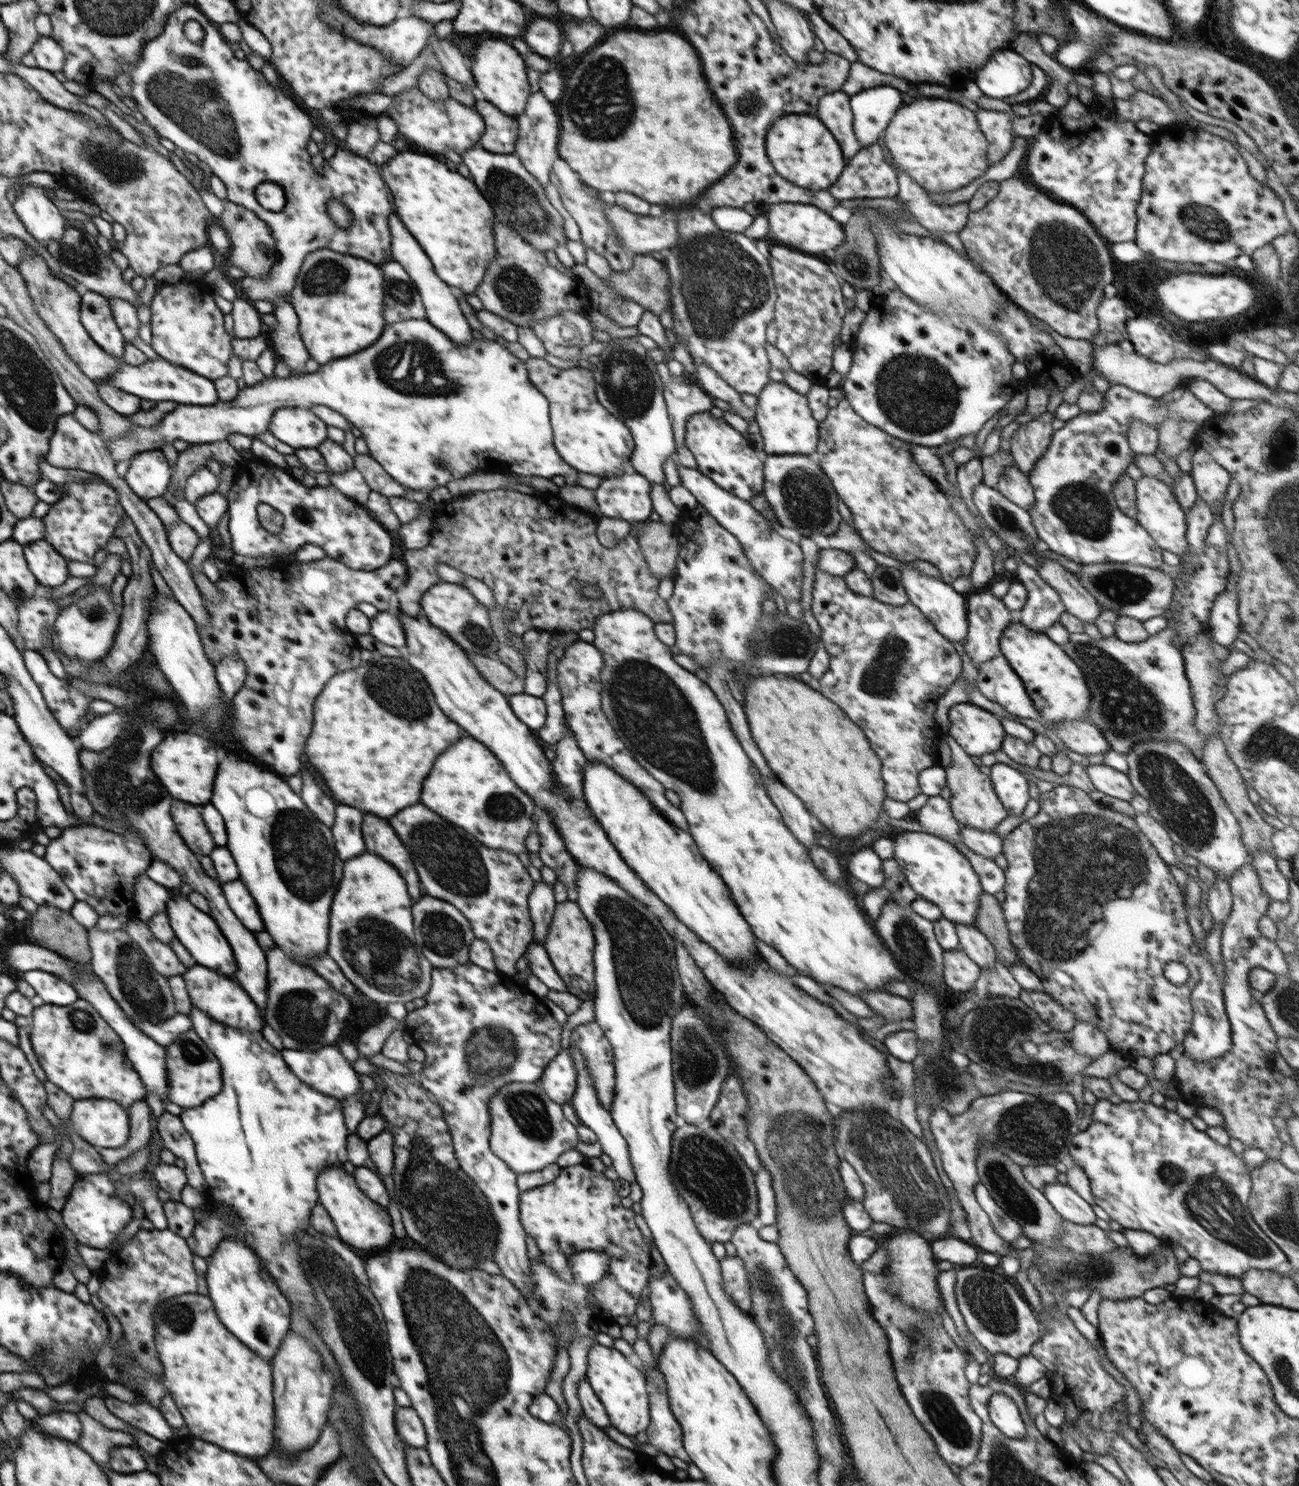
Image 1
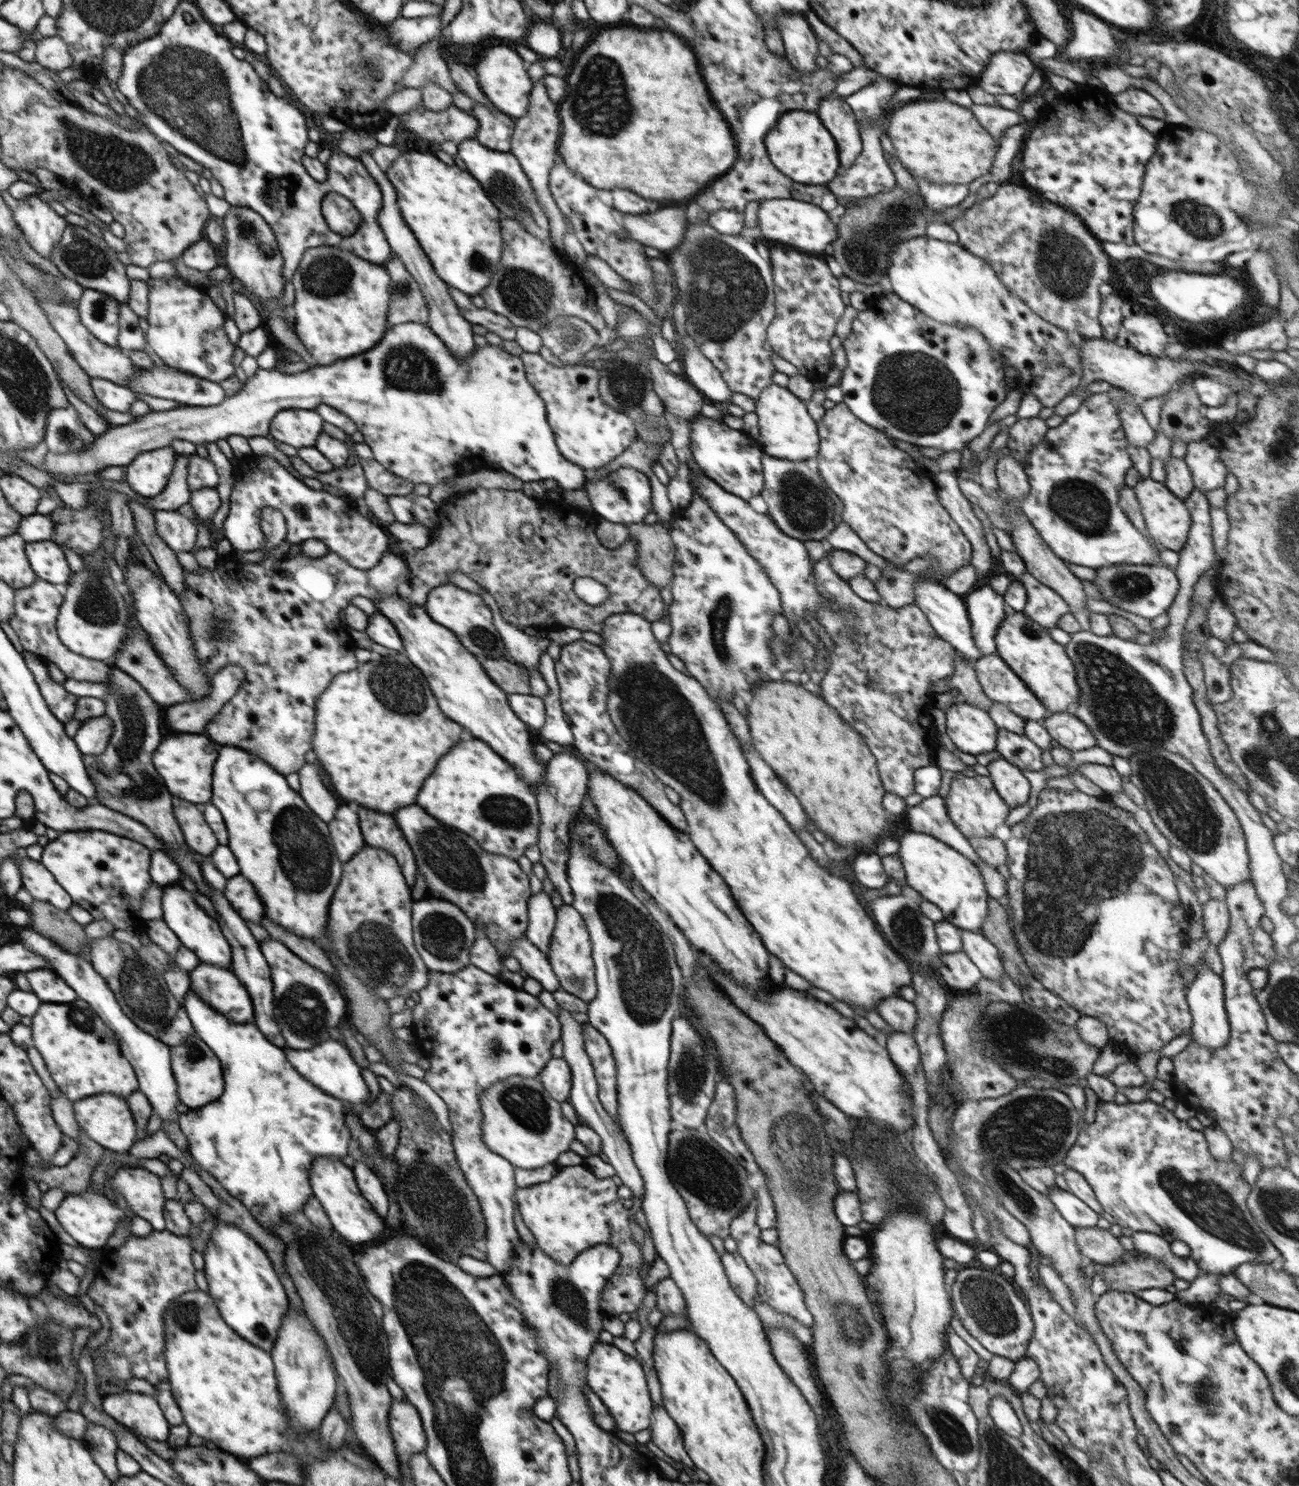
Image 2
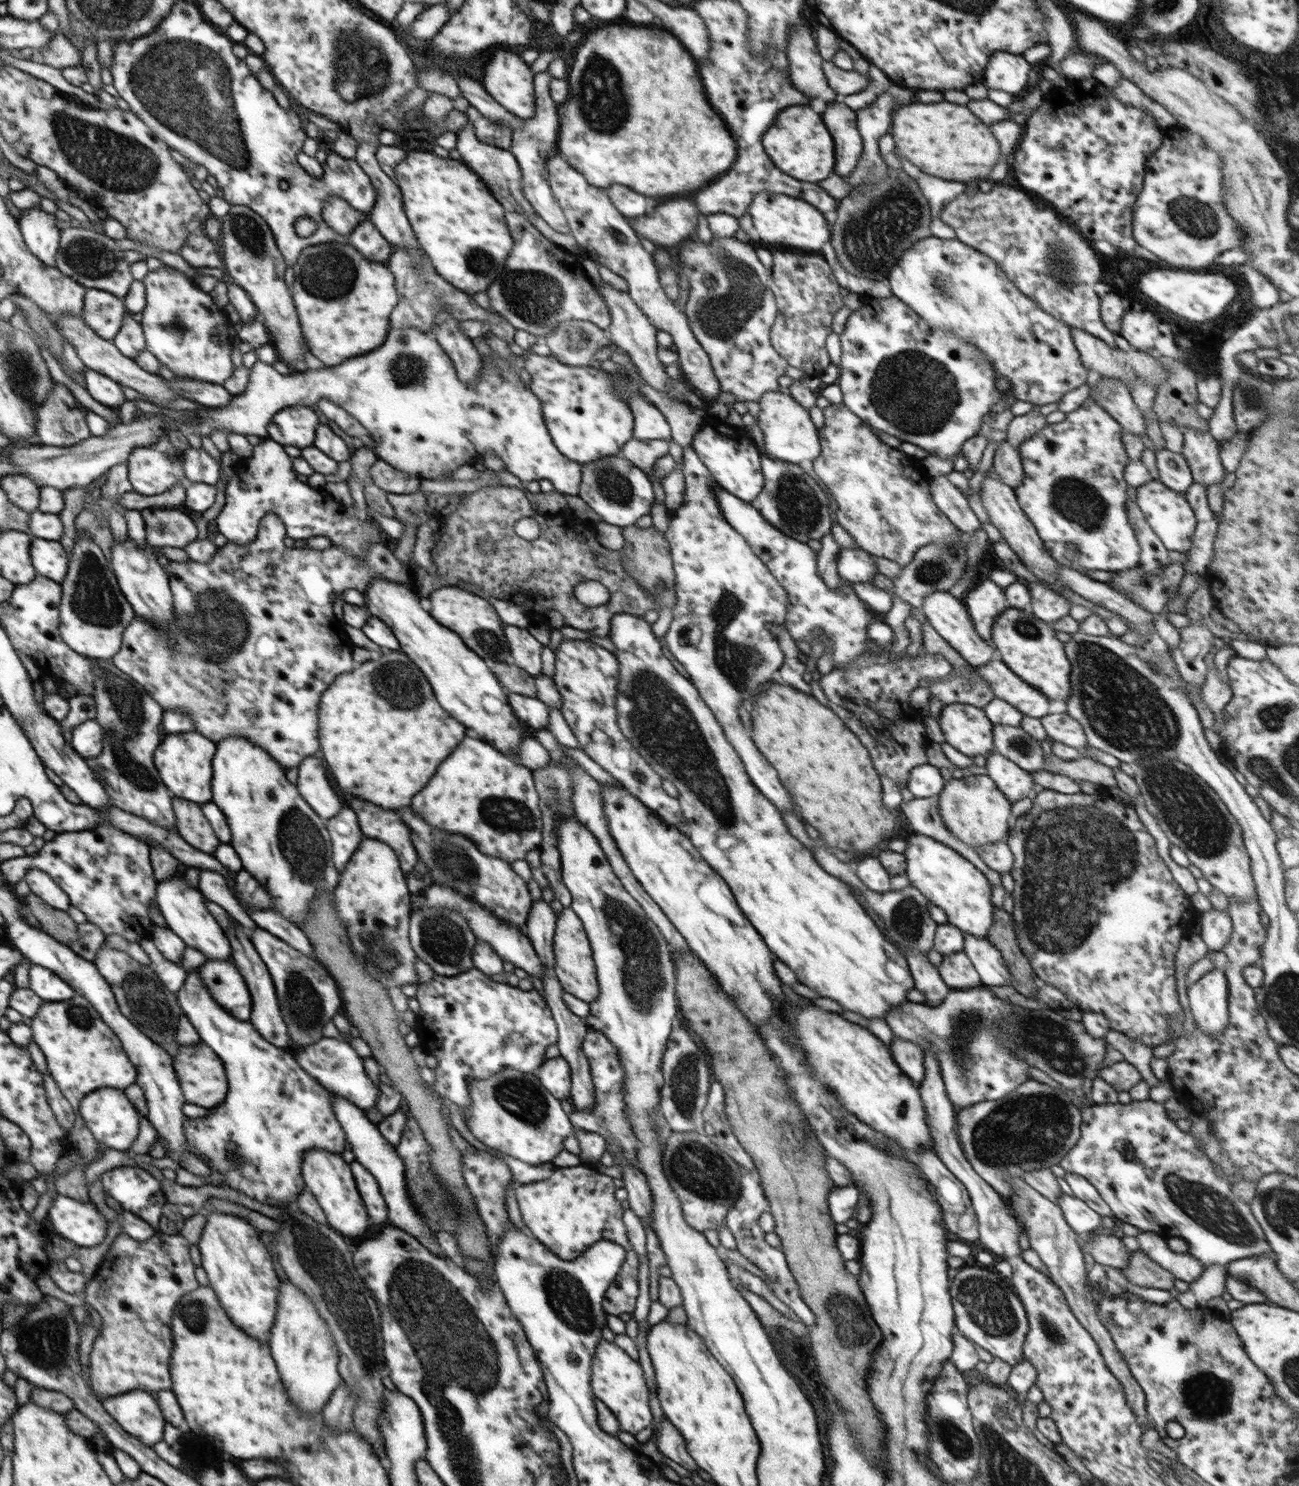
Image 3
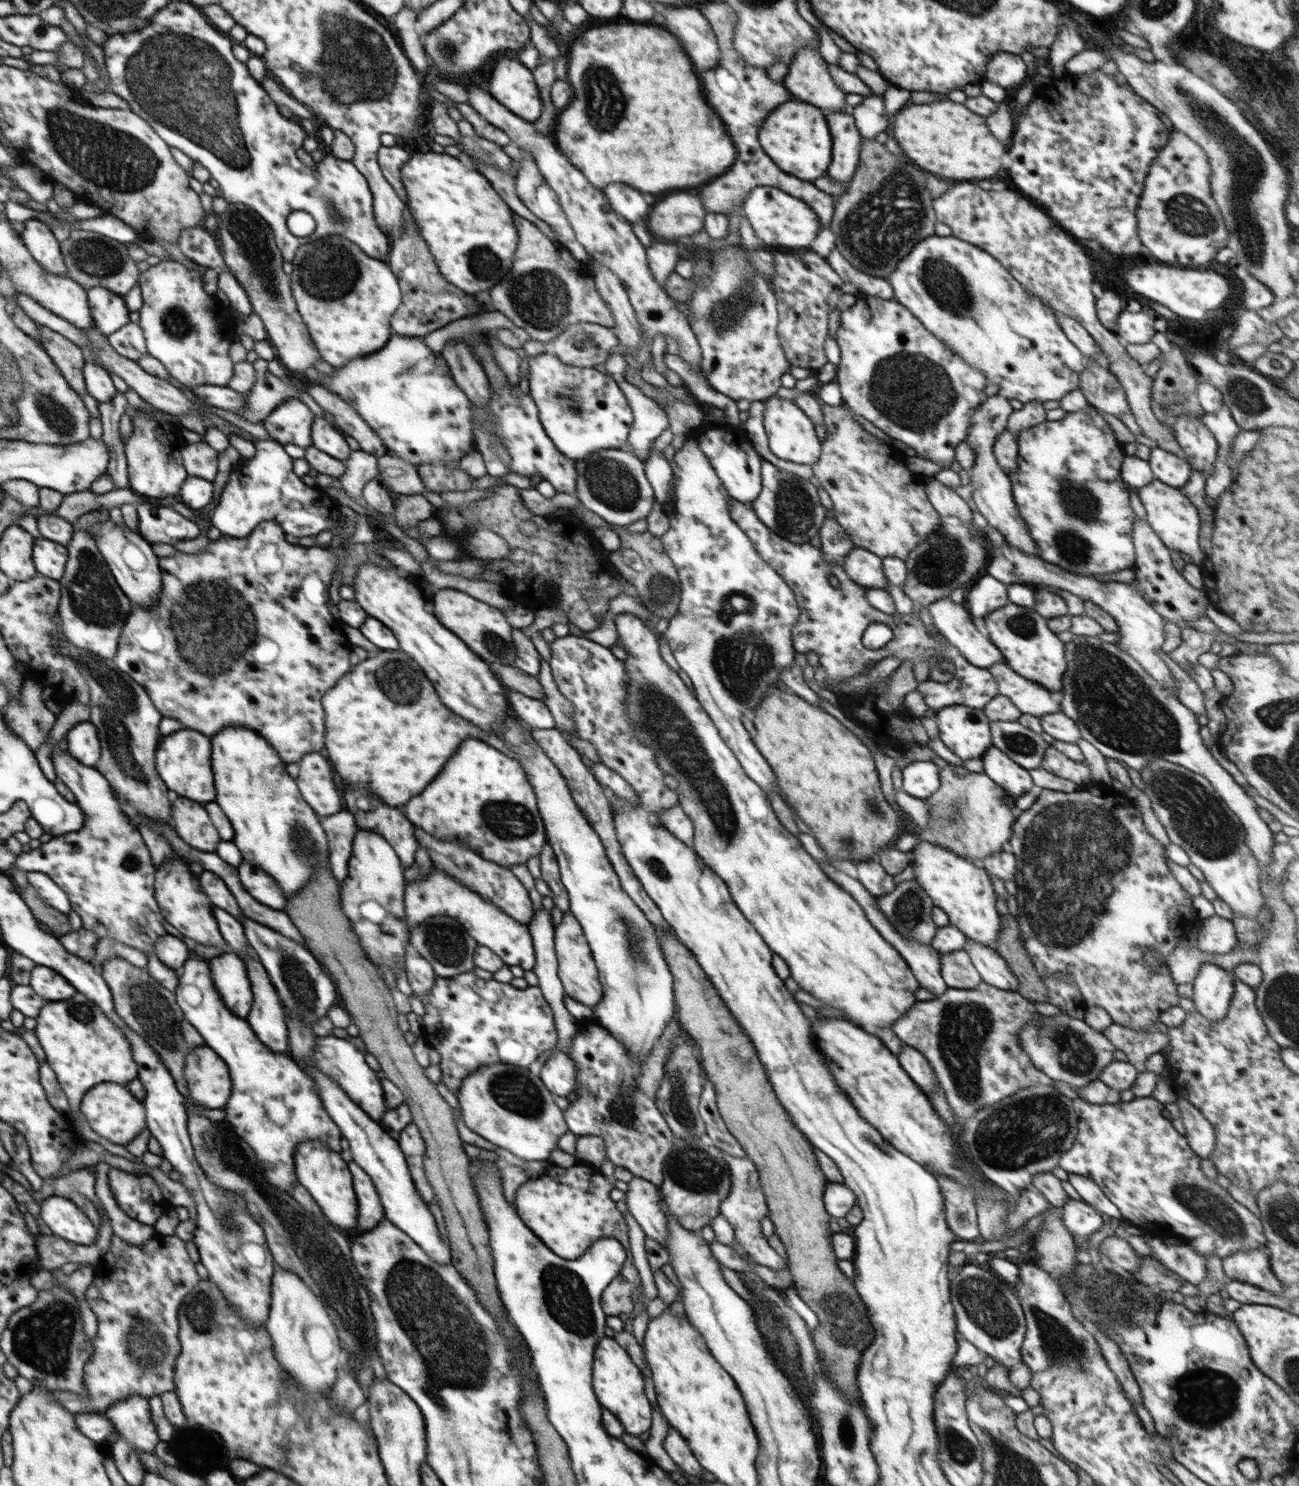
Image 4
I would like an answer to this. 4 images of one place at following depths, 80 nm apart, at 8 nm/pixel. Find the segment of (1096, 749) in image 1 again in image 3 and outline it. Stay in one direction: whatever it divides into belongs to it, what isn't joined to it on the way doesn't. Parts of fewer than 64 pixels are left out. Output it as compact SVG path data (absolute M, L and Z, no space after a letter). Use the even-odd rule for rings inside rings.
M1048 713L1041 718L1046 734L1053 741L1063 742L1084 750L1088 746L1088 739L1083 726L1066 713Z

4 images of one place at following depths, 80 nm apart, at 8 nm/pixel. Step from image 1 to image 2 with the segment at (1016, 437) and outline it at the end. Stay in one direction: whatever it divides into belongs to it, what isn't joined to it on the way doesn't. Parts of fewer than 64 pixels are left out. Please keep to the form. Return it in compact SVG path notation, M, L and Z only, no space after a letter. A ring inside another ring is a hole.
M1040 417L1019 418L1009 428L1008 446L1011 455L1022 465L1025 464L1030 448L1044 440L1047 430L1046 420Z

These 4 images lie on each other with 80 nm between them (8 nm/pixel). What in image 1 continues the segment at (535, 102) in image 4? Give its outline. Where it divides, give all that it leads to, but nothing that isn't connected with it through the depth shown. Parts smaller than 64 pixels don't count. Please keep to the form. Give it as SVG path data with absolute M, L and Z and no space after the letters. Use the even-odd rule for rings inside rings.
M486 40L472 54L470 68L477 90L482 92L482 98L496 106L503 114L517 118L525 112L531 87L527 78L527 65L521 54L506 41Z

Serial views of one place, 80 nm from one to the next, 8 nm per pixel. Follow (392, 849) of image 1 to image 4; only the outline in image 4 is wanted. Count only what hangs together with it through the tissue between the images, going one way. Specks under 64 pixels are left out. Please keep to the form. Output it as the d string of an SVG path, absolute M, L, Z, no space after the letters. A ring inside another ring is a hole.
M356 786L346 790L344 802L348 808L344 809L352 812L355 823L362 830L374 830L374 832L382 834L396 851L403 868L412 866L419 844L414 836L414 828L406 820L406 816L400 810L382 804L374 794L370 796L370 804L372 804L370 810L358 810L358 806L356 806L358 796L360 796L360 790Z

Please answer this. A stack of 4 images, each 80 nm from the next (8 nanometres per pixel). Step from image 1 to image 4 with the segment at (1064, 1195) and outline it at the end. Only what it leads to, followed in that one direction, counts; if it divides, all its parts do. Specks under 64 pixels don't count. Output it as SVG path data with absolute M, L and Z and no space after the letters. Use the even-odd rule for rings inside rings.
M1070 1198L1060 1209L1064 1226L1076 1238L1078 1246L1082 1238L1090 1236L1104 1224L1100 1213L1084 1201Z

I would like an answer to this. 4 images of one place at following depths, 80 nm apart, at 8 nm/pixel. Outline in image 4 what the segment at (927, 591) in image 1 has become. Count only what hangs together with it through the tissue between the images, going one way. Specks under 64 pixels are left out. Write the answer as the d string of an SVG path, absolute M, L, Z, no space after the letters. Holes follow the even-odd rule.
M946 597L932 602L932 604L928 606L928 610L934 621L934 627L940 631L940 635L942 635L948 643L954 645L970 664L978 668L987 669L996 663L1006 663L1000 649L992 644L988 637L982 636L976 629L976 626L972 623L970 613L964 604L955 604L949 597Z

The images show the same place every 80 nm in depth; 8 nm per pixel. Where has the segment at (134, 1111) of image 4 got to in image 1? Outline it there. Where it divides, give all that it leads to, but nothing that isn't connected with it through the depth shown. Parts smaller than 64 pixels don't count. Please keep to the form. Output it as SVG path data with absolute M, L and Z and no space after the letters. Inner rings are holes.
M85 1099L74 1102L72 1126L92 1146L120 1148L129 1137L128 1110L106 1099Z

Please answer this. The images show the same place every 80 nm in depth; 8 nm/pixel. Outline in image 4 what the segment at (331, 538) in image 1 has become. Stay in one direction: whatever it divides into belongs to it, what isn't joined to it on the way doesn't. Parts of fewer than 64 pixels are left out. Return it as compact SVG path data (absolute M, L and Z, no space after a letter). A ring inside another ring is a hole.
M257 439L255 455L241 463L230 473L220 502L210 513L213 526L221 534L232 538L246 538L257 524L265 520L277 522L285 534L292 536L316 536L325 530L338 535L342 532L340 505L331 497L322 496L315 486L309 487L294 471L293 459L284 451L284 446L274 439Z

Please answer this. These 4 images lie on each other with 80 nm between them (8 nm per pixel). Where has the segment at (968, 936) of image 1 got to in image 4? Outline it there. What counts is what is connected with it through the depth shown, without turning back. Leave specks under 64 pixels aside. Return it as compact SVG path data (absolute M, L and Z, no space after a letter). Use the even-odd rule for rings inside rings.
M968 940L966 949L981 976L982 982L1000 990L1017 990L1019 982L1016 975L995 949L972 940Z

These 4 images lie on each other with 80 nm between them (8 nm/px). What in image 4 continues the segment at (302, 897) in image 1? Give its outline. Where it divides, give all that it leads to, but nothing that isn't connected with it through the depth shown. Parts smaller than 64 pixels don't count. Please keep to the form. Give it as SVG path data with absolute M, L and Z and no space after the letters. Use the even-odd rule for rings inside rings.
M227 726L211 737L211 743L216 804L234 829L232 842L240 849L243 860L265 870L277 882L288 901L309 883L315 873L315 866L325 864L327 860L329 863L329 844L321 818L302 798L297 782L286 771L287 764L256 730L245 726Z

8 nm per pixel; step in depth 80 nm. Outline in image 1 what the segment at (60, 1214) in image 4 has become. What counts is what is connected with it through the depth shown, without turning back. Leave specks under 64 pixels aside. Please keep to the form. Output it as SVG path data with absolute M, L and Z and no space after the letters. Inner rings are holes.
M83 1174L76 1177L72 1192L64 1203L60 1213L63 1223L74 1234L80 1244L92 1248L107 1248L115 1240L115 1237L126 1228L126 1224L132 1218L133 1208L116 1194L114 1184L107 1174Z

